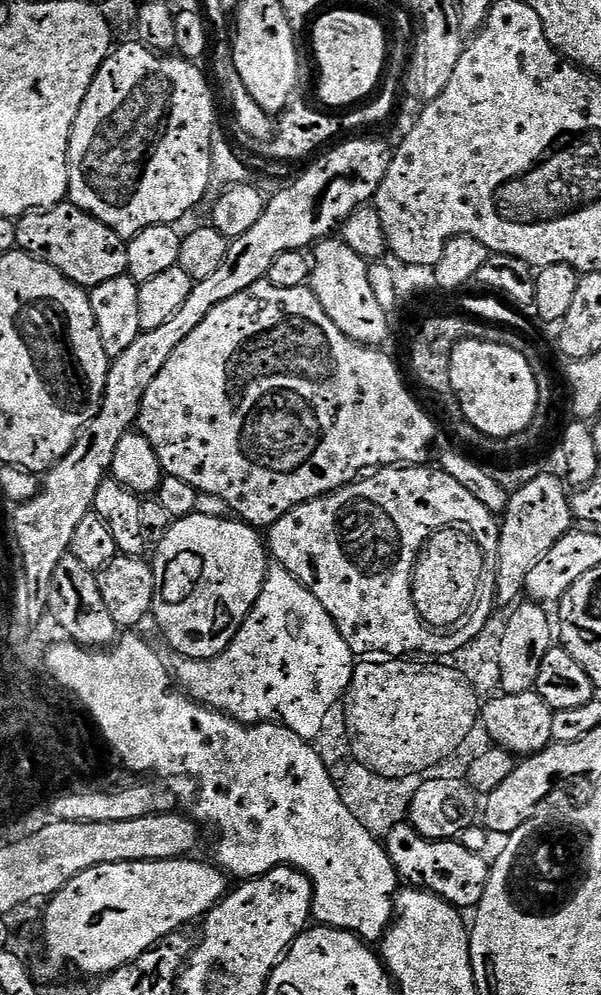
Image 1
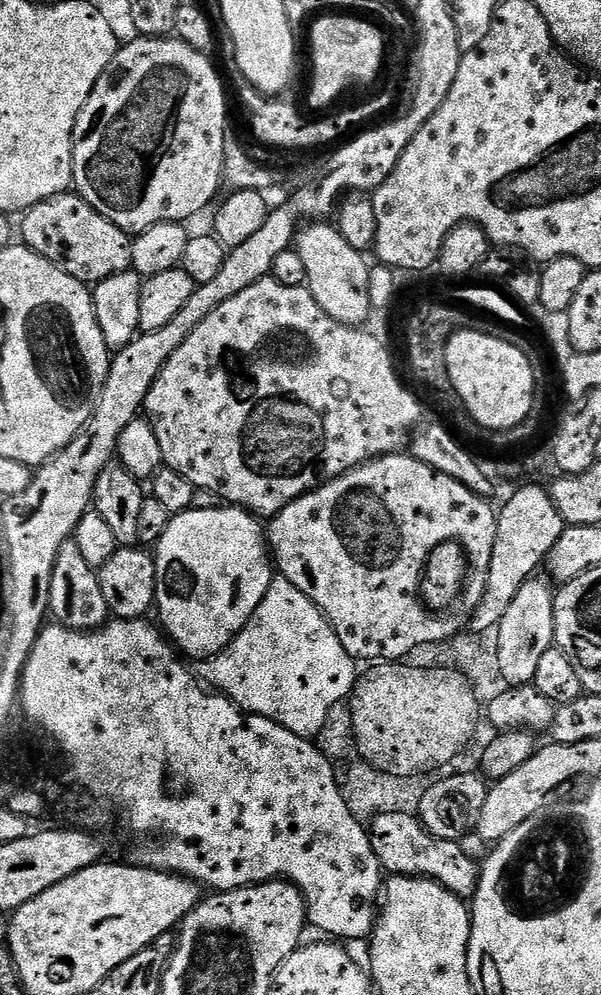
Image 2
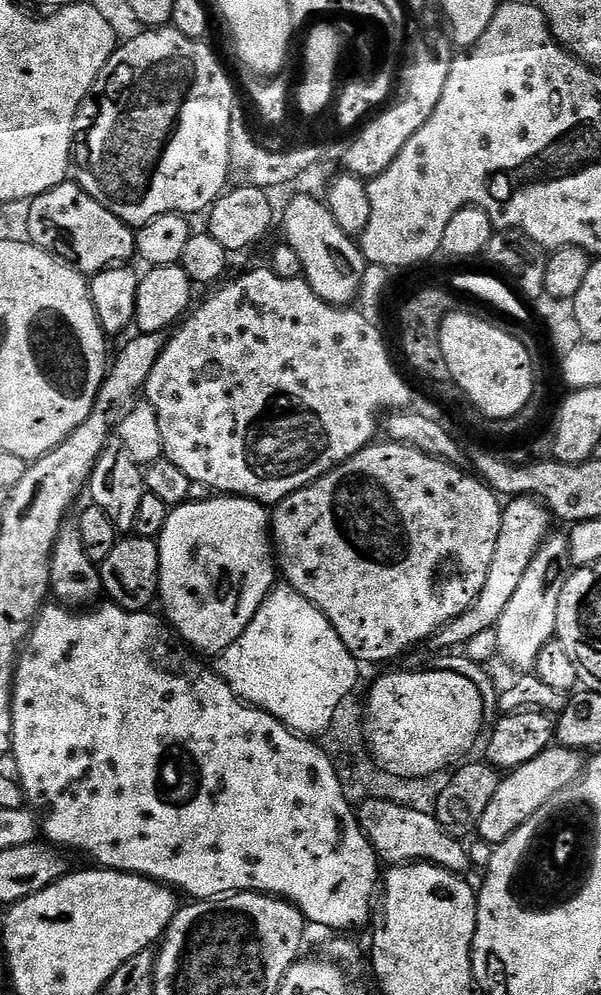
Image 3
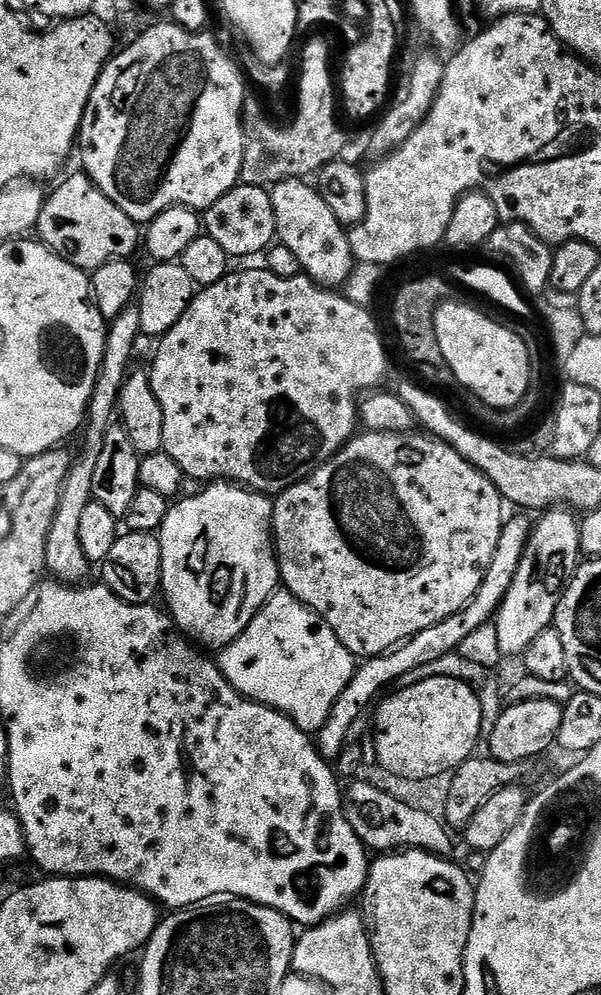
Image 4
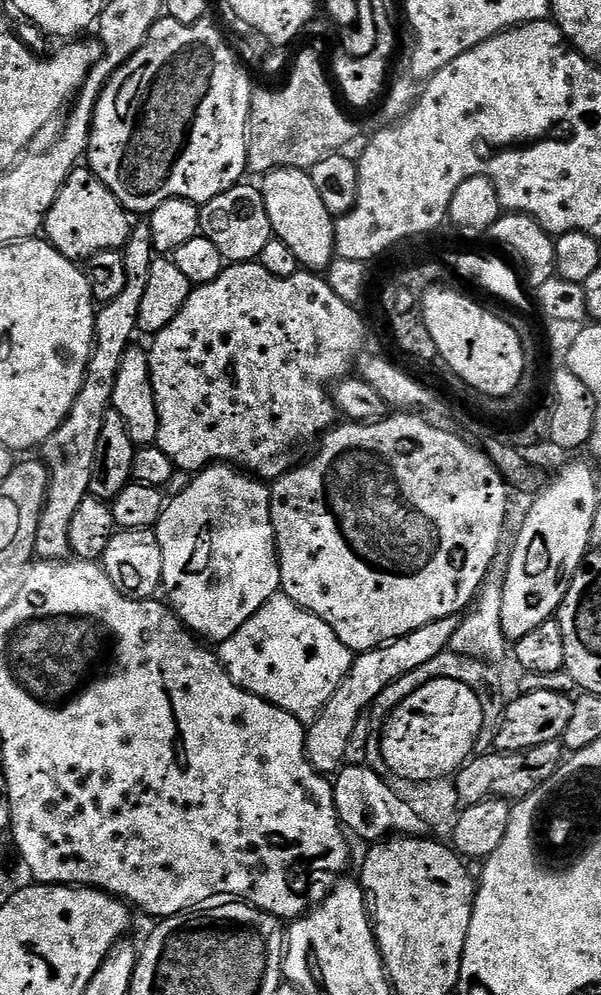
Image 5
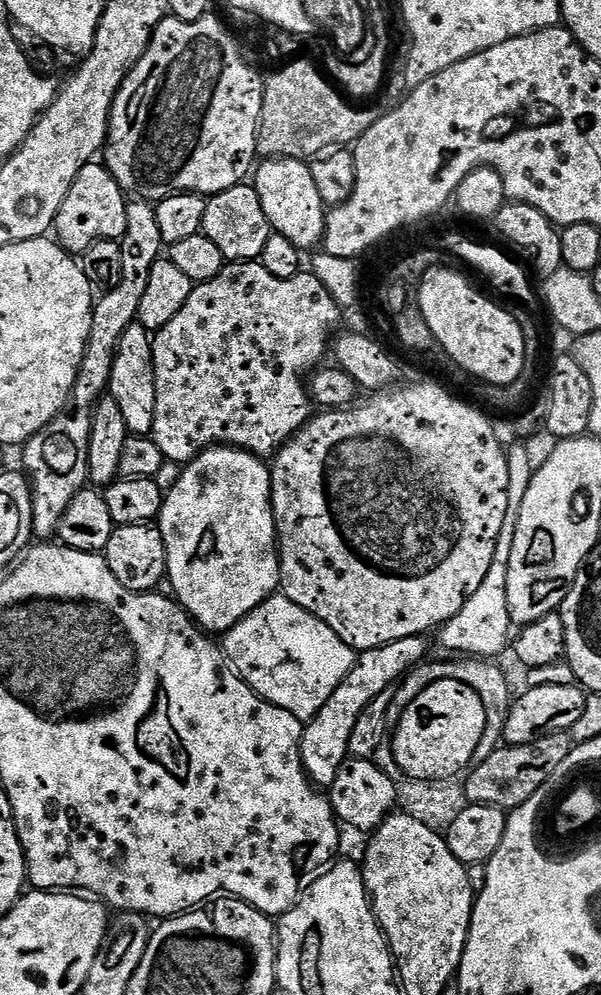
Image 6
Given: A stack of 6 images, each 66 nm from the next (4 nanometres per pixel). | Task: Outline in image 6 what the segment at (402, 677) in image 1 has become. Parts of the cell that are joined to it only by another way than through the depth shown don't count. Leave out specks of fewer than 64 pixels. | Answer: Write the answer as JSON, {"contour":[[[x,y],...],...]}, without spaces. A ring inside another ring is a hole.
{"contour":[[[456,681],[434,682],[433,685],[427,686],[426,690],[423,690],[422,694],[401,714],[401,721],[392,733],[393,756],[409,780],[448,782],[456,778],[456,775],[459,777],[469,767],[485,727],[486,709],[483,708],[482,699],[470,686]]]}

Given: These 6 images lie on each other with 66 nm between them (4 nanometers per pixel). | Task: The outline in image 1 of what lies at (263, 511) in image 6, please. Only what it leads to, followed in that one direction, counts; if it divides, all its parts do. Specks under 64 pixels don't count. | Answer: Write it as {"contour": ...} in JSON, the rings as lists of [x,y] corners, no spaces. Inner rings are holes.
{"contour":[[[200,515],[179,517],[173,523],[172,529],[159,537],[155,545],[156,557],[151,557],[150,560],[156,583],[151,619],[156,619],[161,634],[177,652],[175,655],[190,660],[209,660],[222,654],[222,650],[230,646],[242,622],[250,614],[254,602],[258,602],[258,594],[262,590],[262,582],[270,563],[265,541],[252,525],[239,518],[223,520],[220,516]]]}

